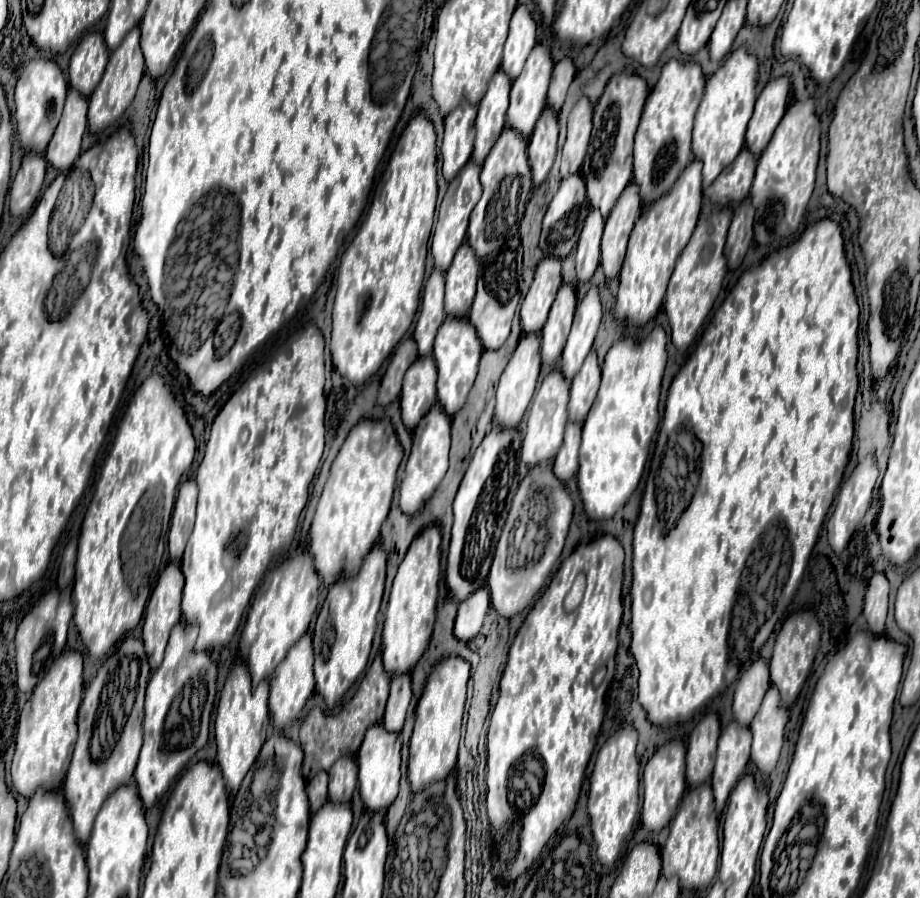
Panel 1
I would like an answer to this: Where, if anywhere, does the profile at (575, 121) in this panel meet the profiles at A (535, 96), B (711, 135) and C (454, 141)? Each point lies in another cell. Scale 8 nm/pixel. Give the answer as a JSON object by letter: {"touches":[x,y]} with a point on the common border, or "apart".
{"A":"apart","B":"apart","C":"apart"}

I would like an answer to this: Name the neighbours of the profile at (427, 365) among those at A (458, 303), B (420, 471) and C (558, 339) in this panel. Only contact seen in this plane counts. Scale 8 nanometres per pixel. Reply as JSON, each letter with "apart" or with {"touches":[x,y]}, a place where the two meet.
{"A":"apart","B":{"touches":[423,417]},"C":"apart"}

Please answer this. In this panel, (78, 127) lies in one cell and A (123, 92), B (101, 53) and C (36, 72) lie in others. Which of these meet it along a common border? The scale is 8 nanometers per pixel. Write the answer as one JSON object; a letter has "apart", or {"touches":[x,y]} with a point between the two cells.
{"A":{"touches":[87,113]},"B":{"touches":[78,92]},"C":{"touches":[58,122]}}

